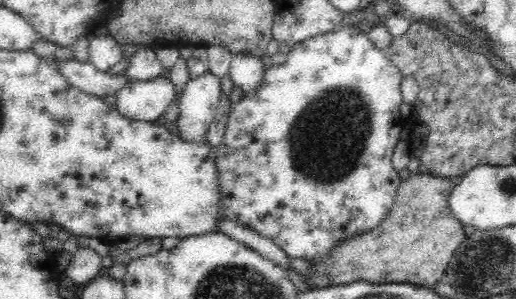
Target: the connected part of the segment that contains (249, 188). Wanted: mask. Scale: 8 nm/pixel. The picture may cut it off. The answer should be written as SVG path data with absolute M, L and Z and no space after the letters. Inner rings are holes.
M346 25L326 34L305 38L302 42L294 43L286 58L264 71L259 85L232 105L228 124L222 142L216 147L216 160L220 172L221 192L226 218L236 222L243 228L254 230L254 233L264 237L282 249L288 258L302 258L311 264L320 264L328 252L338 248L356 234L364 234L380 226L388 210L395 202L396 190L402 180L392 167L393 148L398 143L399 134L404 128L399 113L402 97L400 83L402 73L395 67L386 53L374 45L366 37L364 26Z

